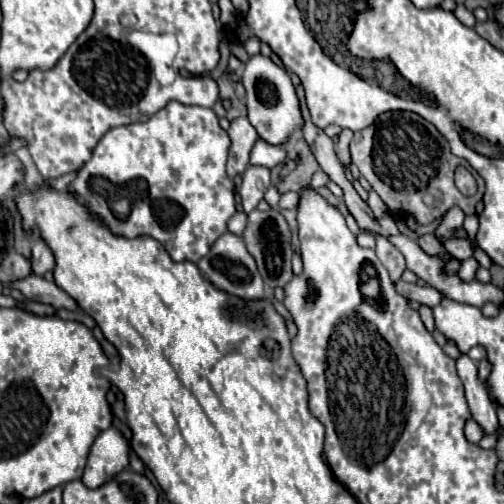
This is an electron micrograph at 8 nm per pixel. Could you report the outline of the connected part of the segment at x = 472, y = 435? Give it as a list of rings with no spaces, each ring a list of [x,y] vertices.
[[[468,420],[464,427],[464,434],[470,443],[478,443],[484,437],[484,429],[480,429],[480,425],[474,420]]]

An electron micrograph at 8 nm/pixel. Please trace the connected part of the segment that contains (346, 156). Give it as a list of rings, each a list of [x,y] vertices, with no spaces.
[[[342,129],[340,133],[340,139],[336,143],[336,155],[340,159],[340,163],[347,167],[351,163],[350,151],[348,151],[348,145],[350,145],[350,139],[354,136],[354,133],[350,129]]]

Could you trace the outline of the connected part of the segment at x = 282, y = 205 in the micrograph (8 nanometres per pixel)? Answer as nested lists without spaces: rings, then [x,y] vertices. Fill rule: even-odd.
[[[287,192],[280,196],[279,208],[280,209],[296,209],[299,202],[299,195],[296,192]]]

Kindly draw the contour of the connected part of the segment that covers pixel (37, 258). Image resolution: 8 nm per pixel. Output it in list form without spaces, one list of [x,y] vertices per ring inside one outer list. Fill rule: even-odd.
[[[32,241],[32,269],[36,275],[44,275],[56,267],[54,253],[46,245],[46,241]]]

